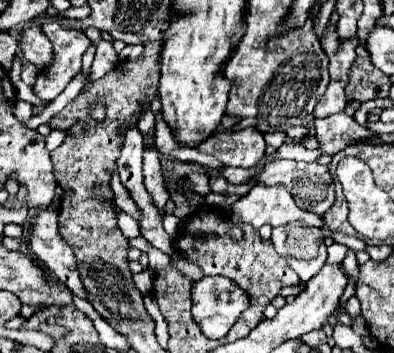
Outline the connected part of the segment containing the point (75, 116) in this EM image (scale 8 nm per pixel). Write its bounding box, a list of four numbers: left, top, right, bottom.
[48,42,162,320]

